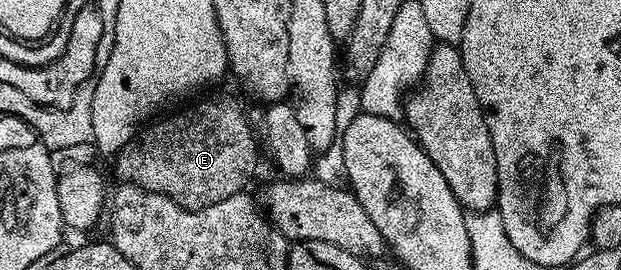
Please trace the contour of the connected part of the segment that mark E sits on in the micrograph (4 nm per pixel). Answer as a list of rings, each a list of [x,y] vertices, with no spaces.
[[[213,98],[210,102],[199,103],[197,110],[173,114],[162,122],[157,121],[150,121],[144,128],[138,129],[135,137],[116,154],[117,174],[122,183],[141,186],[145,190],[167,196],[184,210],[202,210],[246,189],[245,185],[252,180],[257,170],[259,142],[253,139],[249,118],[235,99]]]

